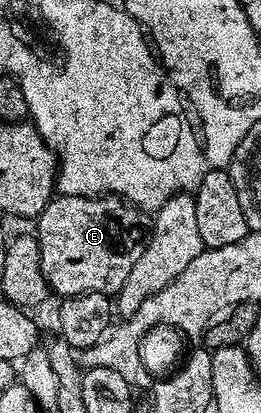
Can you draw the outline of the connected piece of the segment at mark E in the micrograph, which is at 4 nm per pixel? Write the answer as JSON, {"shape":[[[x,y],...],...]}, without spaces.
{"shape":[[[57,194],[42,209],[42,213],[35,216],[34,234],[36,236],[36,244],[38,245],[38,253],[40,254],[40,273],[44,278],[45,284],[50,288],[53,287],[57,291],[57,296],[67,297],[69,295],[81,295],[82,293],[102,293],[103,295],[112,297],[117,291],[122,289],[122,285],[126,281],[126,277],[130,275],[130,269],[134,267],[134,261],[138,261],[138,257],[144,248],[146,231],[140,228],[141,212],[137,208],[129,205],[125,200],[119,197],[93,197],[91,195],[61,195]]]}

